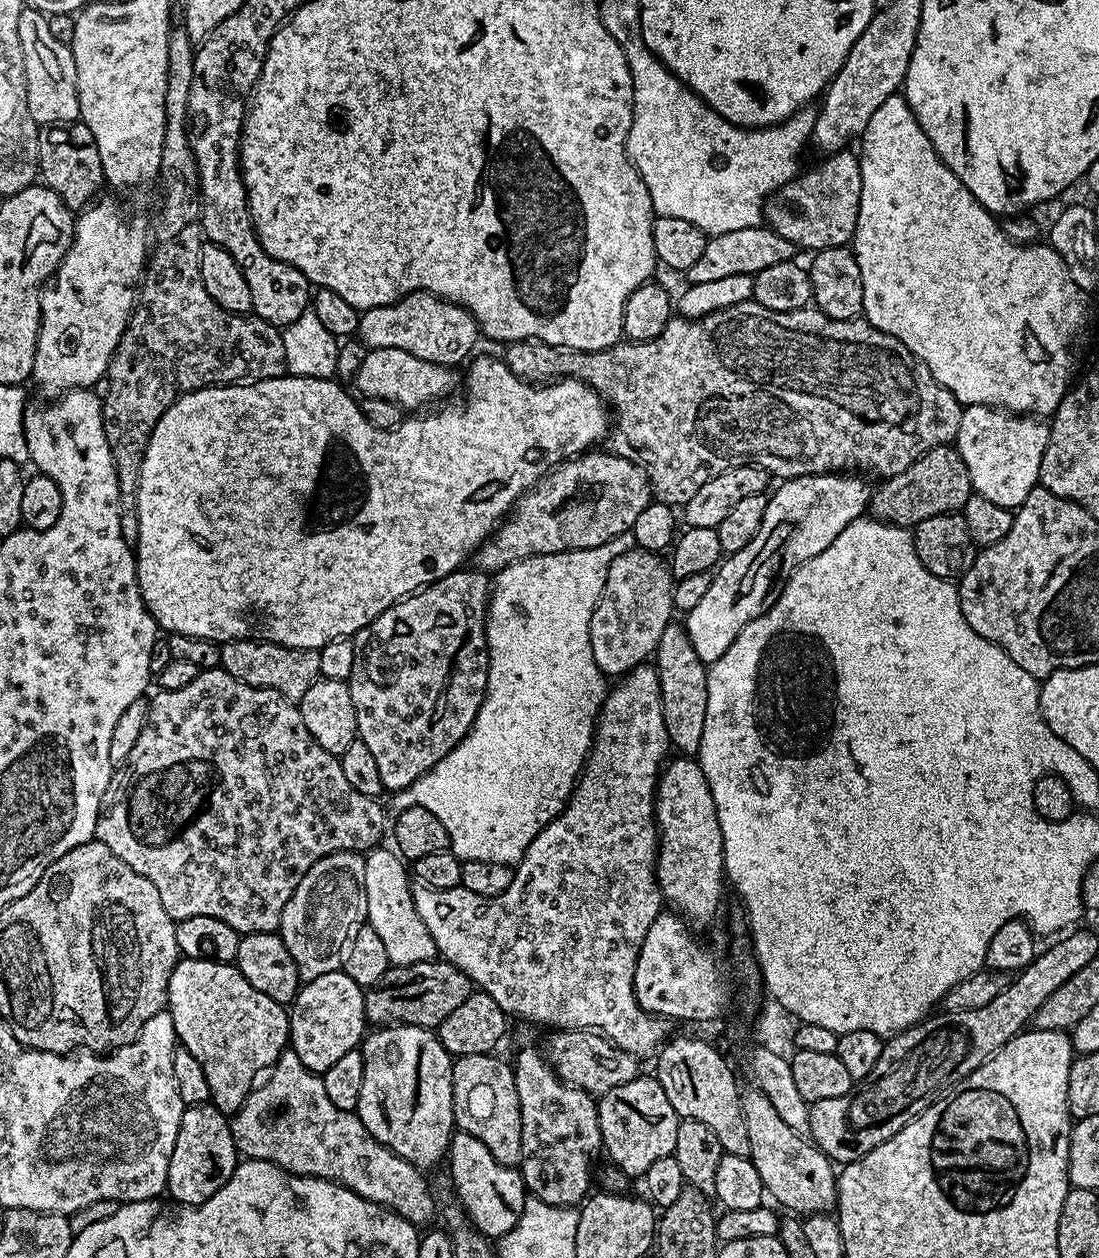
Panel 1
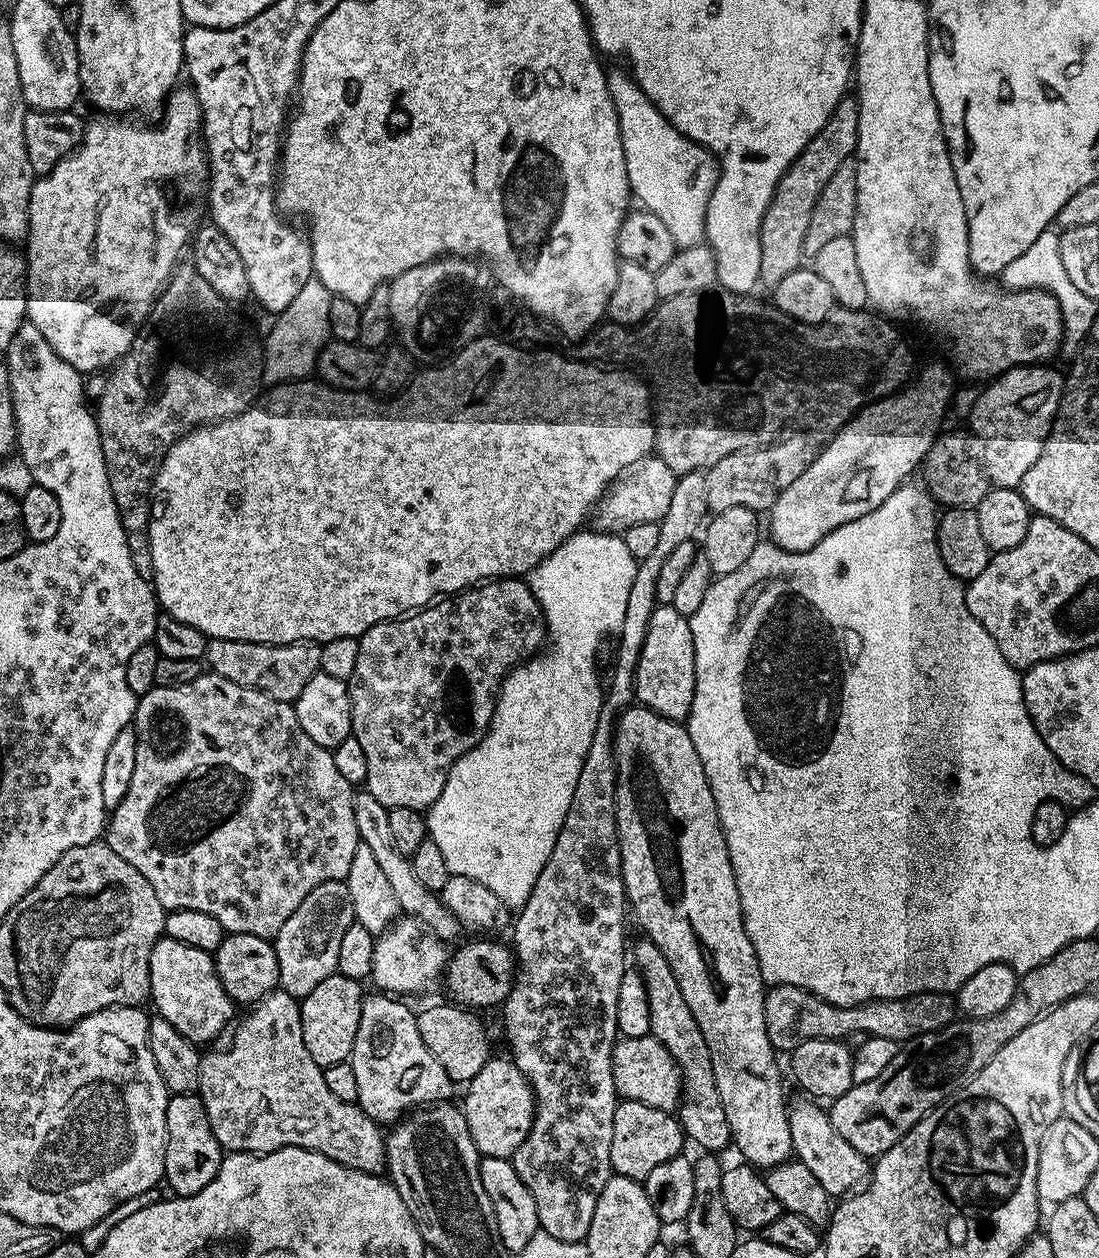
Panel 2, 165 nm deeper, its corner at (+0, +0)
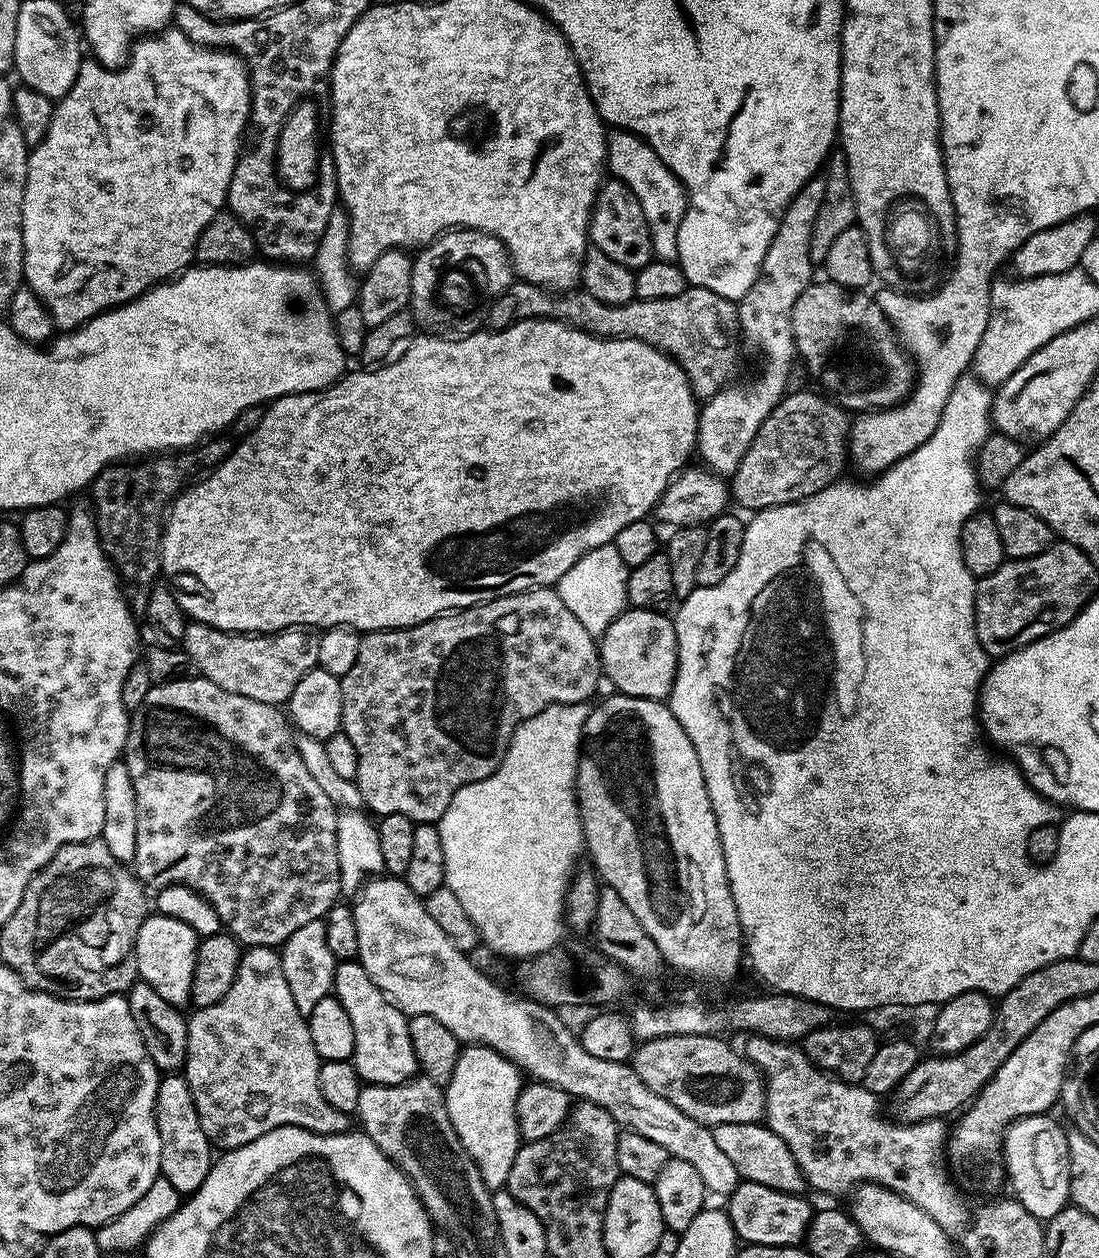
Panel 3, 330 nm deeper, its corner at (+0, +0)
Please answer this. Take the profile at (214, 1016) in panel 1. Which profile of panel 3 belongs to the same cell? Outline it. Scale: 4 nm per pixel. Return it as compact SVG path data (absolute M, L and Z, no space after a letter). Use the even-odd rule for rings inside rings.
M159 914L145 916L136 939L136 971L139 979L154 986L154 990L158 990L166 1002L177 1006L187 1005L192 998L197 943L196 932L190 930L186 922Z

